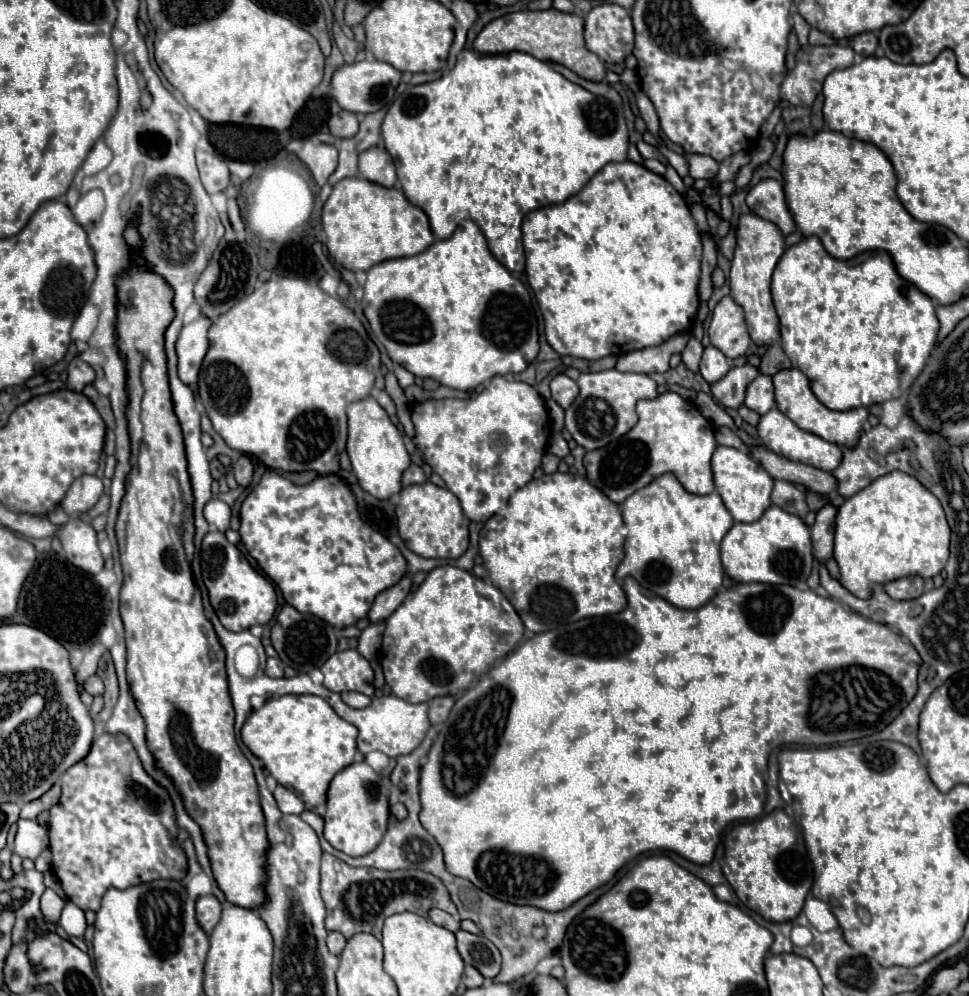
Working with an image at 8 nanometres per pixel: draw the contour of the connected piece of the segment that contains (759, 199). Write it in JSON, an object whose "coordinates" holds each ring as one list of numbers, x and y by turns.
{"coordinates":[[760,180,756,186,750,188,746,196,746,204,750,212,758,214,764,220,774,222,784,236,792,234,796,230,796,224,792,220,792,214,786,206,782,184,776,180]]}

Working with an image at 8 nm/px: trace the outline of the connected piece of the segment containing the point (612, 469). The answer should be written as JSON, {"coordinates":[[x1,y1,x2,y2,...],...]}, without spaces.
{"coordinates":[[674,392,660,394,652,400,638,400,638,424,608,448,586,452,584,466,590,484,602,490,612,502,622,504,624,498,650,484,654,478,672,472,692,494,710,494,714,490,710,458,716,450,712,424,684,398]]}

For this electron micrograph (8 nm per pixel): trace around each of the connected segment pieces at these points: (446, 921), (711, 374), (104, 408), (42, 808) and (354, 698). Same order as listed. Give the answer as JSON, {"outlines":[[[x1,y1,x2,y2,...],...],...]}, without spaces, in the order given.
{"outlines":[[[430,908,430,920,432,920,434,924,438,924,438,926,444,926,444,928,450,930,450,932,456,932,456,930,460,928,460,924,458,924,448,912,444,912,444,910,440,910,440,908]],[[706,346,700,362,700,374,706,382,716,382,720,380,726,372,730,370,730,360,714,346]],[[86,386,82,394,84,394,84,396,94,404,94,408,100,412,102,420,106,422,106,432,108,432,108,438,110,438,112,432,114,432,114,416,112,416,112,410,110,410,110,400,108,400,106,396,98,394,92,386]],[[54,784,54,786,52,786,40,800,34,800,34,802,24,804,20,816,22,816,22,818,28,818,28,820,36,820,38,814,50,810,50,806,56,804,58,798,60,798,60,784]],[[344,692,344,694,342,694,342,700,344,700,348,706,352,706,352,708,364,708,364,706,370,704,370,698,360,692]]]}

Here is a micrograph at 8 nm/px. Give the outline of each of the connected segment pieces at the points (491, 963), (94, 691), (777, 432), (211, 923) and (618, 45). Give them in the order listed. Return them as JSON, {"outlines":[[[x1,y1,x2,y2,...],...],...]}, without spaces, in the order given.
{"outlines":[[[458,930,456,940,462,960,480,970,486,980,494,978,500,972,500,952,484,934,470,934,466,930]],[[90,676,86,682,84,682,84,690,90,692,92,696,100,696,104,692,104,686,102,686,102,680,98,676]],[[772,408,770,412,766,412,760,422,758,422,758,436,762,440,762,444,766,448,770,448,772,452,788,458,788,460,794,460,794,462,802,462,802,464,808,464,808,466,814,466,814,468,820,468,824,472,834,472,838,466,840,466,840,460,842,460,842,450,838,444,832,444,816,434,810,434,810,432,804,432,800,430,786,414,782,414,778,408]],[[200,896,196,900,196,916,198,916,198,922,200,926,210,934,212,928,218,924,220,920,220,912,222,912,222,906,218,902,216,896]],[[618,4,596,6,586,16,584,38,586,48,606,64,622,64,632,54,632,18]]]}

